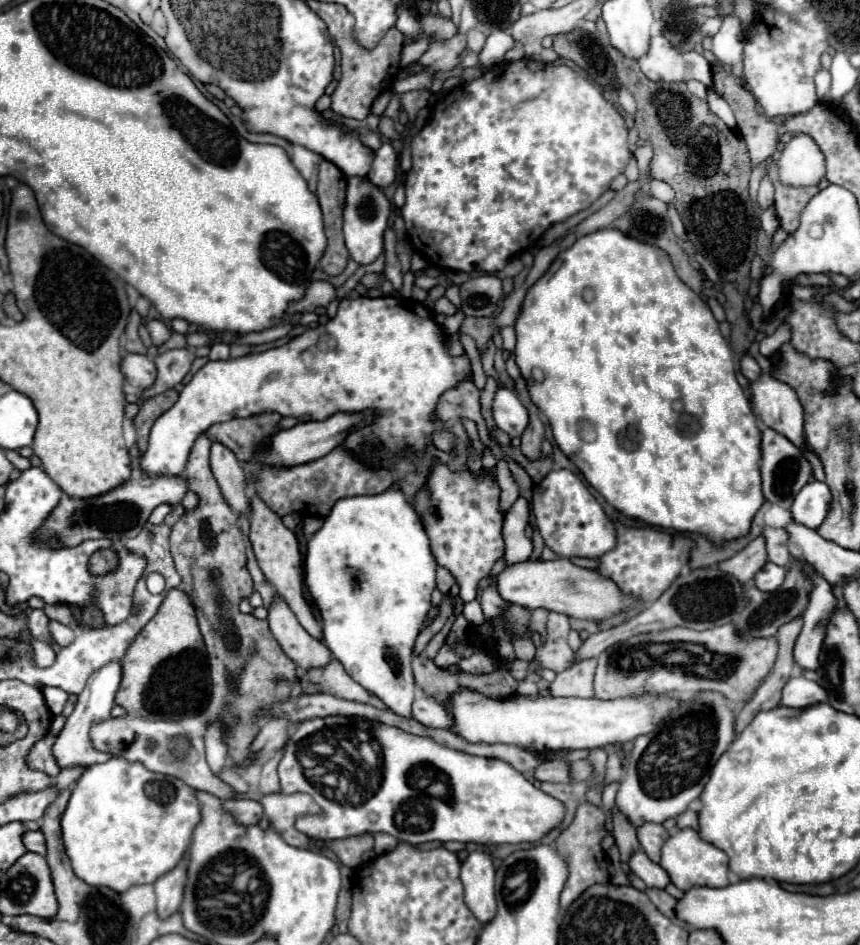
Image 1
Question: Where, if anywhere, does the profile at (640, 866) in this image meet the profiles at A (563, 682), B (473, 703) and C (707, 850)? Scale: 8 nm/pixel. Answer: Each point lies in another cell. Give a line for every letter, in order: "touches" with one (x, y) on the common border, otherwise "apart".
A: apart
B: apart
C: touches (664, 871)

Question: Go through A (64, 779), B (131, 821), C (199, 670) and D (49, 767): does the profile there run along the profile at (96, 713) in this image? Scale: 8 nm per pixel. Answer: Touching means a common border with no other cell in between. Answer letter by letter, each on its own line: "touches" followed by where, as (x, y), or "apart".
A: touches (72, 767)
B: touches (98, 762)
C: touches (119, 681)
D: touches (51, 755)

